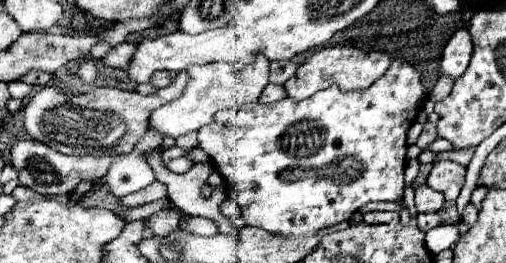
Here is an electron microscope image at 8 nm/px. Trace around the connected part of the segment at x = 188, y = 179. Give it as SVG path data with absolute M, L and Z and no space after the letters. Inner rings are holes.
M158 149L152 157L148 157L148 163L150 163L150 167L154 169L156 179L162 181L162 183L168 187L168 197L172 199L172 203L174 203L178 209L182 209L184 215L198 215L198 217L214 219L214 221L218 223L220 233L238 233L238 231L234 229L234 225L230 223L230 219L224 217L224 215L218 211L218 207L220 207L220 203L222 203L222 187L214 187L214 189L212 189L212 195L210 195L208 199L204 199L204 197L200 195L202 185L206 185L210 173L214 171L214 167L212 167L210 163L196 163L184 174L172 173L172 171L168 171L168 169L164 167L164 163L162 163L162 159L160 159L160 149Z

